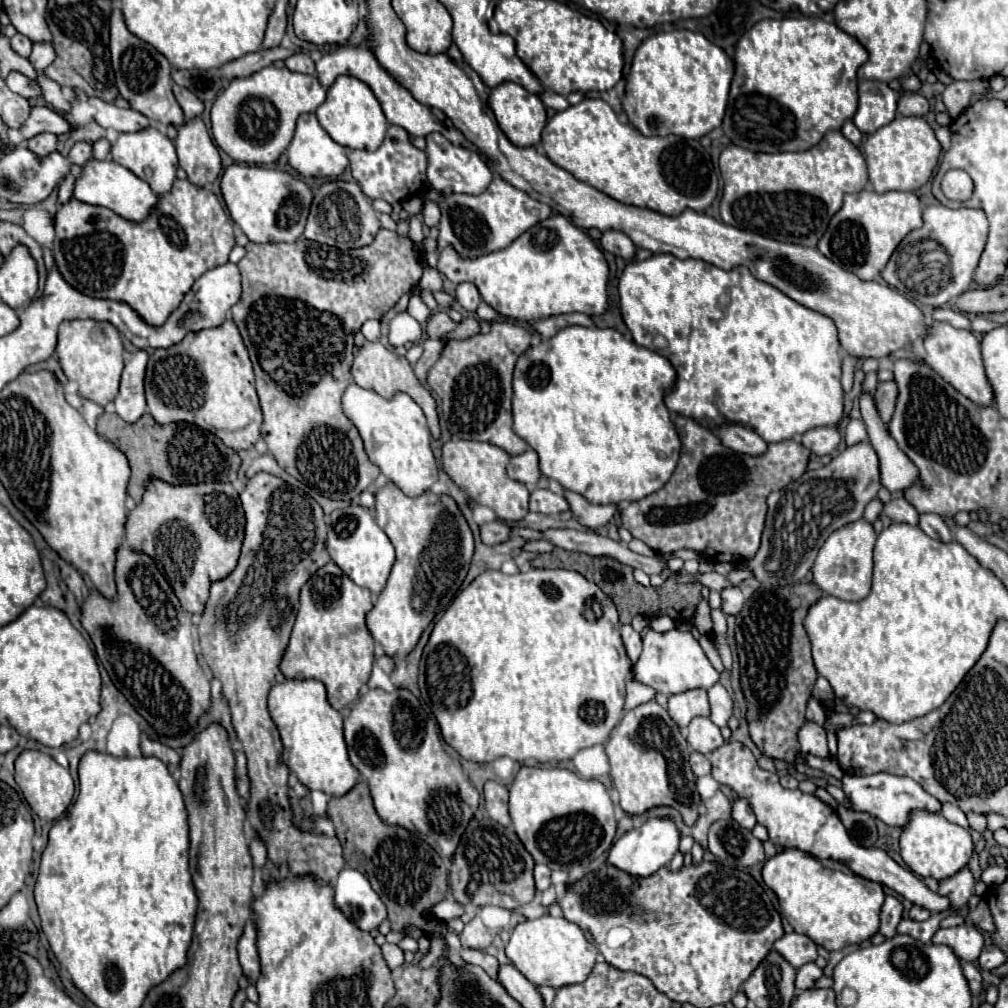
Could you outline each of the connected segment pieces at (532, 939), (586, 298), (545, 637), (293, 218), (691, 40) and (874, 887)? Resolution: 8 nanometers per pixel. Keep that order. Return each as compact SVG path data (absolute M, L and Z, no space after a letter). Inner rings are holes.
M543 915L533 921L523 921L515 927L505 953L509 961L533 983L533 985L551 985L551 987L565 987L575 985L587 979L591 973L597 947L583 935L581 927L567 921L565 917L551 917Z
M551 215L549 219L537 223L521 237L517 237L509 247L493 251L489 255L469 259L469 257L461 257L451 245L447 245L439 251L437 271L441 271L453 283L471 281L479 289L483 301L487 301L499 315L521 321L543 319L549 315L573 313L573 311L585 315L601 315L607 309L607 277L609 277L607 261L599 251L599 247L591 241L591 237L579 227L575 227L563 215Z
M531 569L527 573L505 575L501 571L483 571L473 583L459 593L459 597L449 605L443 617L435 623L431 637L423 651L427 663L427 689L431 697L431 711L441 727L441 735L445 743L449 743L463 759L477 763L491 763L497 757L511 757L515 761L535 759L539 763L565 761L577 755L577 751L605 743L609 739L611 729L619 723L623 715L625 703L625 679L631 671L631 661L625 653L621 641L621 623L617 617L617 609L613 601L583 575L567 569Z
M233 163L225 169L221 177L221 193L233 221L253 243L271 243L271 241L293 243L303 233L309 207L313 201L311 187L305 181L295 179L291 173L239 163ZM281 211L289 211L289 215L283 215L283 225L279 221Z
M675 29L651 35L635 51L623 109L629 121L645 135L673 133L677 137L699 139L711 129L721 127L733 73L733 59L701 33Z
M791 847L783 849L763 865L763 881L775 891L783 917L791 927L829 951L863 943L879 931L879 917L875 915L879 915L885 900L883 887L855 875L845 865L821 861Z

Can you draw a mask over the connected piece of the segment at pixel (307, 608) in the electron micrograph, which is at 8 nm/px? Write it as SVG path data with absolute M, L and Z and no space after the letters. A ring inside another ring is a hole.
M329 561L325 567L321 567L301 589L301 607L297 613L297 621L291 631L289 645L283 653L283 659L279 663L281 673L287 679L317 679L325 685L327 697L333 709L341 711L343 707L351 705L363 687L369 681L371 665L373 665L373 637L365 625L365 615L373 607L371 593L365 587L355 585L333 561Z

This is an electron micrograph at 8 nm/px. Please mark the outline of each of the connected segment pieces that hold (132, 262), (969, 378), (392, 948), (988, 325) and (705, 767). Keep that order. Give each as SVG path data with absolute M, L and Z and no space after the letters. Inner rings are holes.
M177 179L169 193L159 195L149 217L139 223L125 221L107 207L95 207L71 199L57 211L55 231L53 257L65 281L89 297L125 301L149 321L149 325L163 325L169 313L181 303L181 297L191 289L193 281L207 269L227 263L229 251L235 247L233 223L219 197L205 187L193 185L189 179Z
M931 321L923 345L925 345L925 363L933 367L947 383L951 383L961 395L969 397L977 405L993 405L993 389L985 377L979 341L971 331L955 329L945 321Z
M385 943L385 945L381 947L381 951L383 951L383 957L385 957L389 969L397 969L397 967L401 967L401 965L405 963L405 961L403 961L403 951L401 951L397 945Z
M983 315L975 317L973 323L971 323L971 331L975 331L975 333L987 333L987 331L991 331L991 329L995 329L995 327L1001 327L1001 323L989 321L989 319L983 317Z
M693 751L689 763L691 763L691 771L693 771L697 777L701 777L701 775L711 775L711 763L709 763L709 759L707 759L705 755Z

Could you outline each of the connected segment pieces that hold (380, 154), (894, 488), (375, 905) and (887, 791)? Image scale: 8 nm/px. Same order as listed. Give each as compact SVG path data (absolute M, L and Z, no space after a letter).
M389 125L387 137L377 151L349 151L349 163L353 179L359 183L361 191L371 199L383 197L387 203L393 205L393 199L401 201L405 197L421 195L429 187L425 175L427 155L411 143L409 133L399 125Z
M861 391L859 395L861 415L867 425L869 443L879 455L881 461L881 485L887 487L891 493L901 493L909 489L911 485L919 483L919 469L913 465L913 461L897 447L895 439L889 435L887 425L881 421L873 393Z
M345 867L337 877L335 903L363 931L377 929L387 917L385 903L373 891L369 879L351 867Z
M877 773L877 775L845 775L843 777L843 793L847 795L853 811L867 811L869 815L881 819L883 823L891 827L905 827L905 821L909 821L909 811L913 809L925 809L937 813L941 809L941 803L929 795L917 781L911 777L899 777L889 773Z

